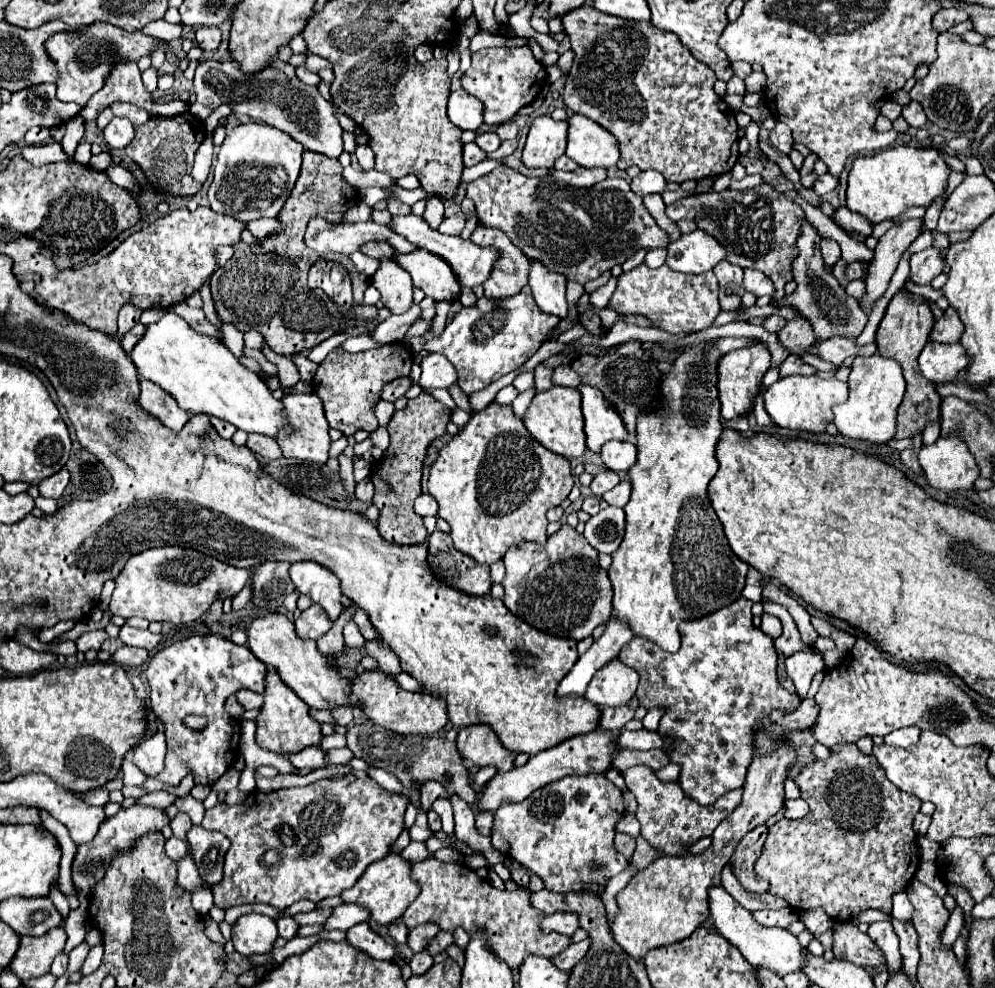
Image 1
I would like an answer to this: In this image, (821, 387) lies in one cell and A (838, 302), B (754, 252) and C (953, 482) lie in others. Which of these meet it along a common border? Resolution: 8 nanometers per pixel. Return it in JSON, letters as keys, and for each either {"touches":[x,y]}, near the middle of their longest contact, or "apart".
{"A":"apart","B":"apart","C":"apart"}

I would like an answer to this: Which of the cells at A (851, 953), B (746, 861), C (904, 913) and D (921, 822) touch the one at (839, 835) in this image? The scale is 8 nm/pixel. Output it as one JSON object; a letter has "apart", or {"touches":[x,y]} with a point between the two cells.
{"A":{"touches":[843,920]},"B":{"touches":[758,859]},"C":{"touches":[890,899]},"D":{"touches":[912,824]}}

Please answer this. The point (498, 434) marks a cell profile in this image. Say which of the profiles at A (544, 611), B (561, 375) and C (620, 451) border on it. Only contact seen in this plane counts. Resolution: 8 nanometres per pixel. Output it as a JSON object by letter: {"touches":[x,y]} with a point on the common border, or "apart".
{"A":{"touches":[525,541]},"B":"apart","C":"apart"}

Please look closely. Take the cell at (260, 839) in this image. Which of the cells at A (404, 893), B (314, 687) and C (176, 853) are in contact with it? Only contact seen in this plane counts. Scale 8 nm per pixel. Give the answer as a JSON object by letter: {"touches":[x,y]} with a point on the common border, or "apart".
{"A":{"touches":[363,872]},"B":"apart","C":"apart"}

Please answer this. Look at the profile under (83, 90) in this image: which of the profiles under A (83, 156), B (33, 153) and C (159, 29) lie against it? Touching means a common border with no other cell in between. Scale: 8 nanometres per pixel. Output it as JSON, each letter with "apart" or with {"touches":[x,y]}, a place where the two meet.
{"A":"apart","B":"apart","C":{"touches":[154,37]}}

